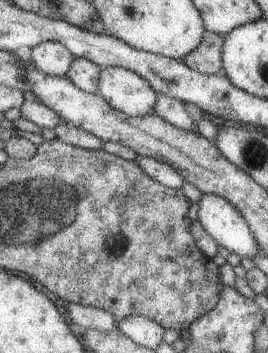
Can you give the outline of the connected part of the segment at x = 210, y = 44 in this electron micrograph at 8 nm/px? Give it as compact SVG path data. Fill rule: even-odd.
M205 30L202 42L193 51L182 57L182 63L200 74L225 76L221 61L223 39L224 37Z

